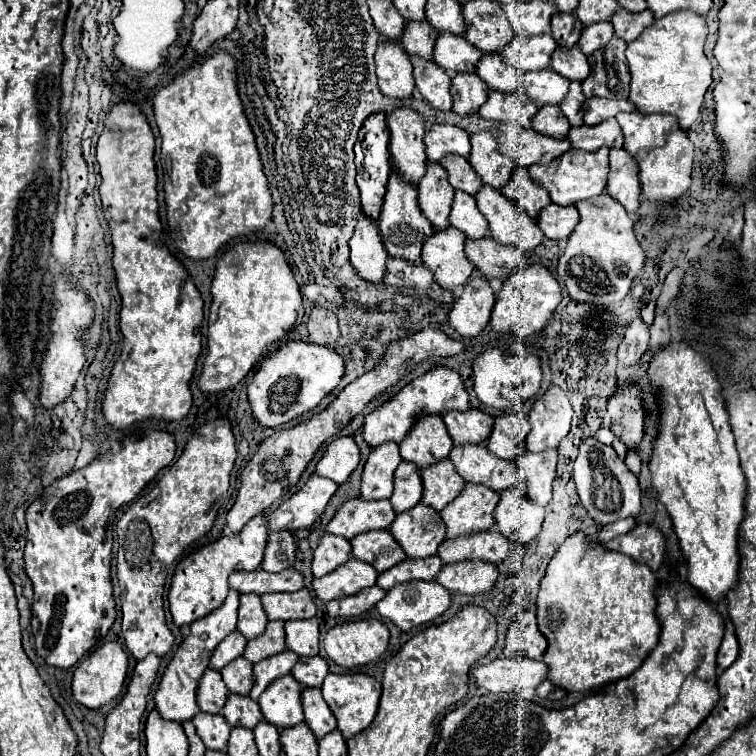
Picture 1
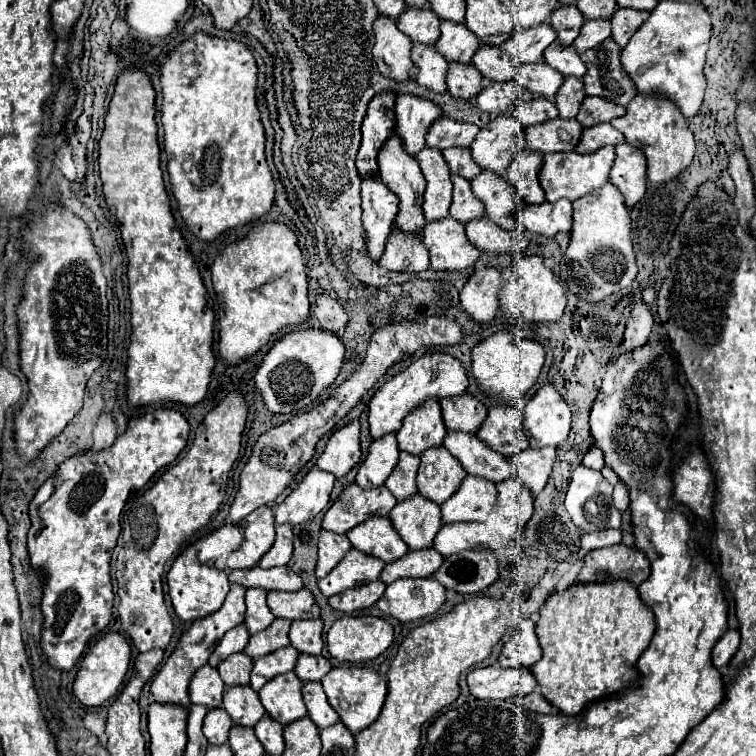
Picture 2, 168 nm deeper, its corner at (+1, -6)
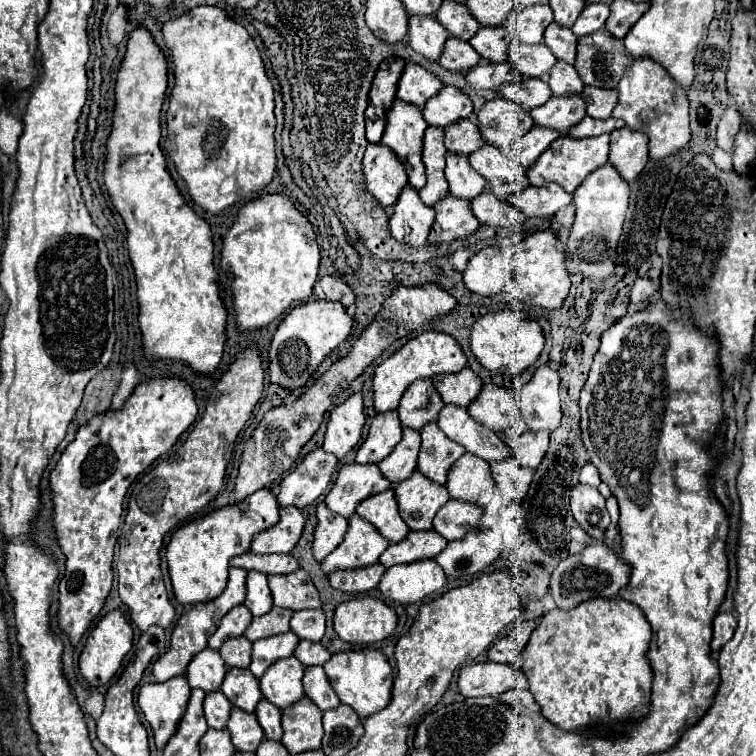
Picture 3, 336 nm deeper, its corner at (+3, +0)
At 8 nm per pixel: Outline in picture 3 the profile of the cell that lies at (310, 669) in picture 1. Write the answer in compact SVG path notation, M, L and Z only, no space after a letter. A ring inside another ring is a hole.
M300 640L294 656L304 664L304 666L322 666L324 662L330 660L330 652L320 644L320 642L308 642L308 640Z

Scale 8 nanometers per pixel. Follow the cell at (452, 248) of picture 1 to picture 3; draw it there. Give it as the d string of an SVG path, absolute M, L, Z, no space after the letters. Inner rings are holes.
M450 194L440 202L436 202L434 210L436 210L436 220L430 230L432 244L452 242L456 238L470 236L480 226L480 222L476 222L476 216L470 210L470 202L452 198Z

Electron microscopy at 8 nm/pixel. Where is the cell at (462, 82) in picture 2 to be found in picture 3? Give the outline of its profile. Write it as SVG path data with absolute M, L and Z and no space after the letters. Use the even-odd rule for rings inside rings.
M448 38L444 44L444 50L440 54L438 60L444 68L448 70L470 70L480 62L480 54L476 54L476 50L472 50L470 42L460 42L460 38Z

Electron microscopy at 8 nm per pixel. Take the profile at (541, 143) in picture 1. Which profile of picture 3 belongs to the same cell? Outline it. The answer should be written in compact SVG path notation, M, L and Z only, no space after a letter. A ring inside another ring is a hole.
M576 94L574 98L550 98L544 106L538 106L530 112L534 122L540 126L548 126L560 132L568 132L574 124L578 124L584 116L584 100Z

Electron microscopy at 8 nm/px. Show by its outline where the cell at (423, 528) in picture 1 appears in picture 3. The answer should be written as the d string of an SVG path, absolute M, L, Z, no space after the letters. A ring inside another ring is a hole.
M414 474L410 480L396 484L396 500L400 516L410 530L432 530L432 520L442 504L450 500L446 486L432 482L424 474Z

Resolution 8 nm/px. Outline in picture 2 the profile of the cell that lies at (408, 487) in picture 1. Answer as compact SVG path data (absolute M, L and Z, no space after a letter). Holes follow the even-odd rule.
M400 452L400 460L394 468L394 472L390 474L390 480L386 480L386 488L394 494L394 498L398 502L408 500L410 496L414 496L416 490L416 472L418 472L418 464L420 458Z

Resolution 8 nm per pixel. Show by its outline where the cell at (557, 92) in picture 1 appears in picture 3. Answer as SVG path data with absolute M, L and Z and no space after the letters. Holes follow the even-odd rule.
M512 40L508 48L510 62L522 72L524 78L546 78L556 64L556 56L544 44L524 46L524 42Z

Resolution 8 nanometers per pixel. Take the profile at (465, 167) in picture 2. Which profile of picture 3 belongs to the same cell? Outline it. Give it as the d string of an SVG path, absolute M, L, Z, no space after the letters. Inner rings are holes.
M476 116L464 118L464 122L454 122L452 126L448 126L444 144L450 152L462 154L462 156L470 156L474 150L478 150L484 144L484 138L478 130Z

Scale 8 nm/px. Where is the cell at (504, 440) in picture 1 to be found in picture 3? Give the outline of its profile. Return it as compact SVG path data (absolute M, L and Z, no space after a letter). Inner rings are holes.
M494 384L482 386L476 400L468 406L468 412L494 432L516 426L522 420L518 410L518 392Z

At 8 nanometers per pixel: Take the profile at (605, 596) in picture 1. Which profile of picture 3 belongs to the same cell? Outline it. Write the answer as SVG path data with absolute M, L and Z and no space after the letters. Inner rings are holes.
M594 598L578 604L574 610L552 610L540 618L536 630L530 636L526 650L516 660L516 670L528 678L528 690L532 692L542 716L554 726L568 732L584 732L592 736L592 728L598 726L600 736L620 732L622 724L638 722L648 716L652 668L646 658L652 630L634 604L622 598Z

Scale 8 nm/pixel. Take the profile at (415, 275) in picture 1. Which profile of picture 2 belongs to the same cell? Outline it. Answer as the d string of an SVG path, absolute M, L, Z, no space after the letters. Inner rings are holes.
M394 228L388 236L384 256L378 264L382 264L382 268L386 270L418 274L430 268L430 256L422 244L422 236L402 234Z

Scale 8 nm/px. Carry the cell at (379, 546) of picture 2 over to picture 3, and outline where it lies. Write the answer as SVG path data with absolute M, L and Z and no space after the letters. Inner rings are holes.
M384 490L372 498L366 498L358 504L356 514L372 522L390 542L400 542L408 534L408 526L404 526L404 520L398 514L394 490Z

